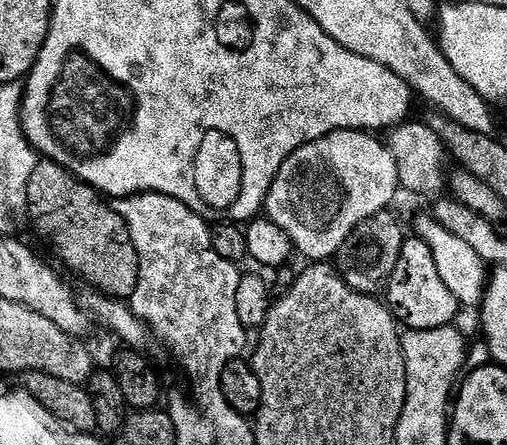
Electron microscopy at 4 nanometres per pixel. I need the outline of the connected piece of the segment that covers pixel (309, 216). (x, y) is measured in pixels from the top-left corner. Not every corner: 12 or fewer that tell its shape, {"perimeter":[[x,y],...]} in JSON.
{"perimeter":[[334,131],[294,151],[266,218],[323,227],[338,255],[400,194],[382,138]]}

